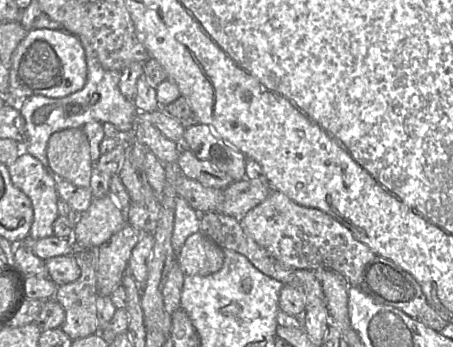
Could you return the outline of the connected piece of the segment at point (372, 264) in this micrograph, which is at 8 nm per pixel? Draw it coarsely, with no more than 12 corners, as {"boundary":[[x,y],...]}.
{"boundary":[[382,256],[356,287],[416,319],[427,304],[416,279]]}

